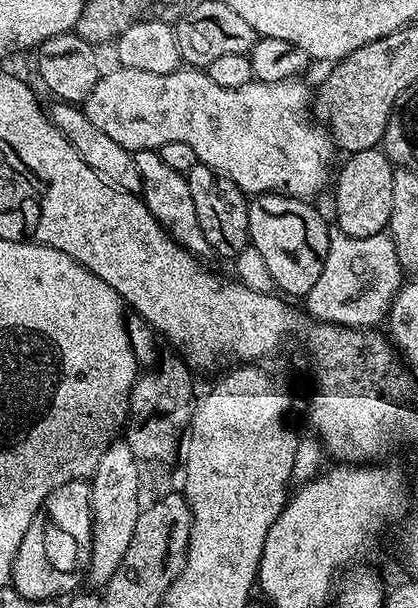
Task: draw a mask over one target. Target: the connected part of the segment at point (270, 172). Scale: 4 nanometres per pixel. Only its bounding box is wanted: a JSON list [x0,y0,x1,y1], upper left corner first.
[81,66,333,200]

